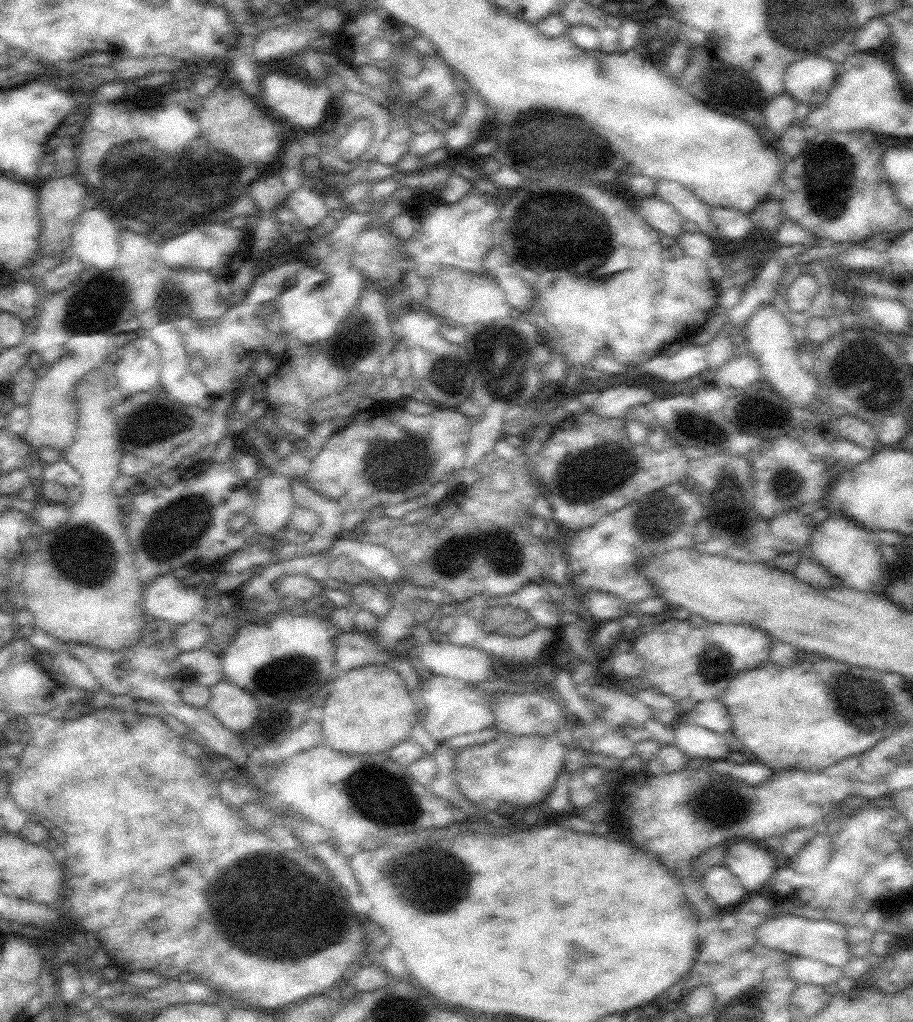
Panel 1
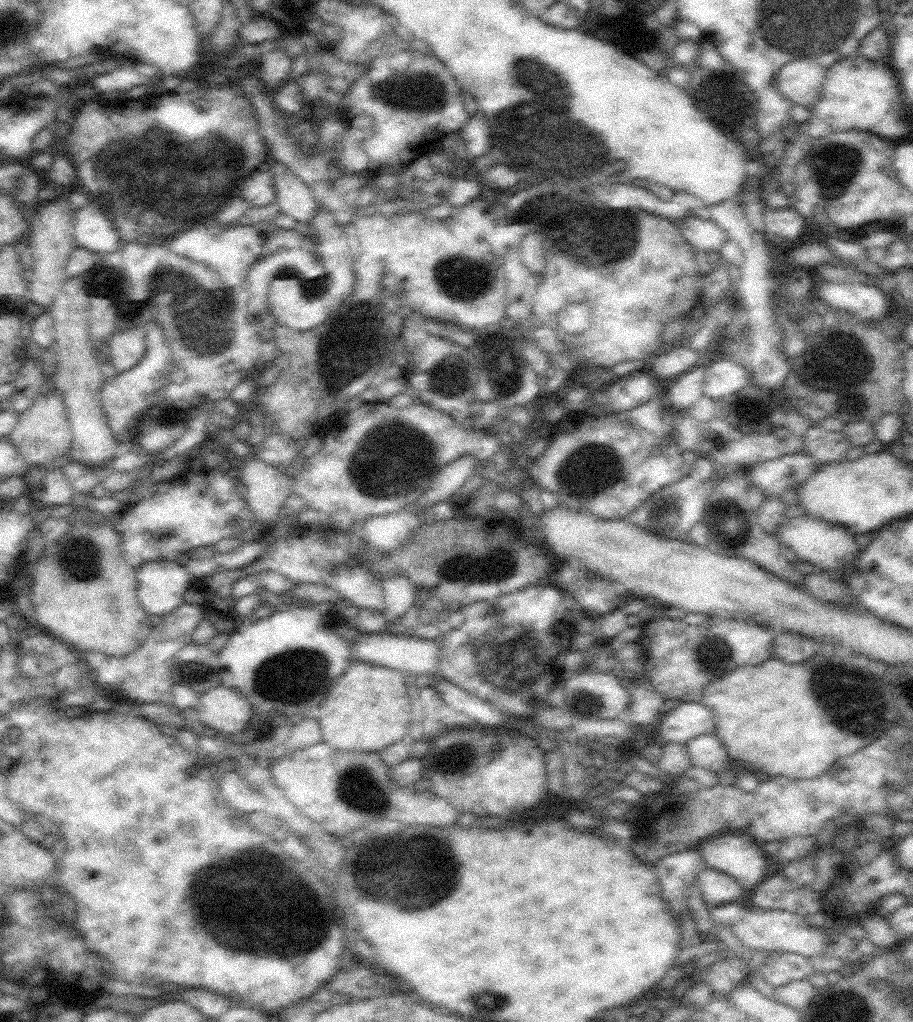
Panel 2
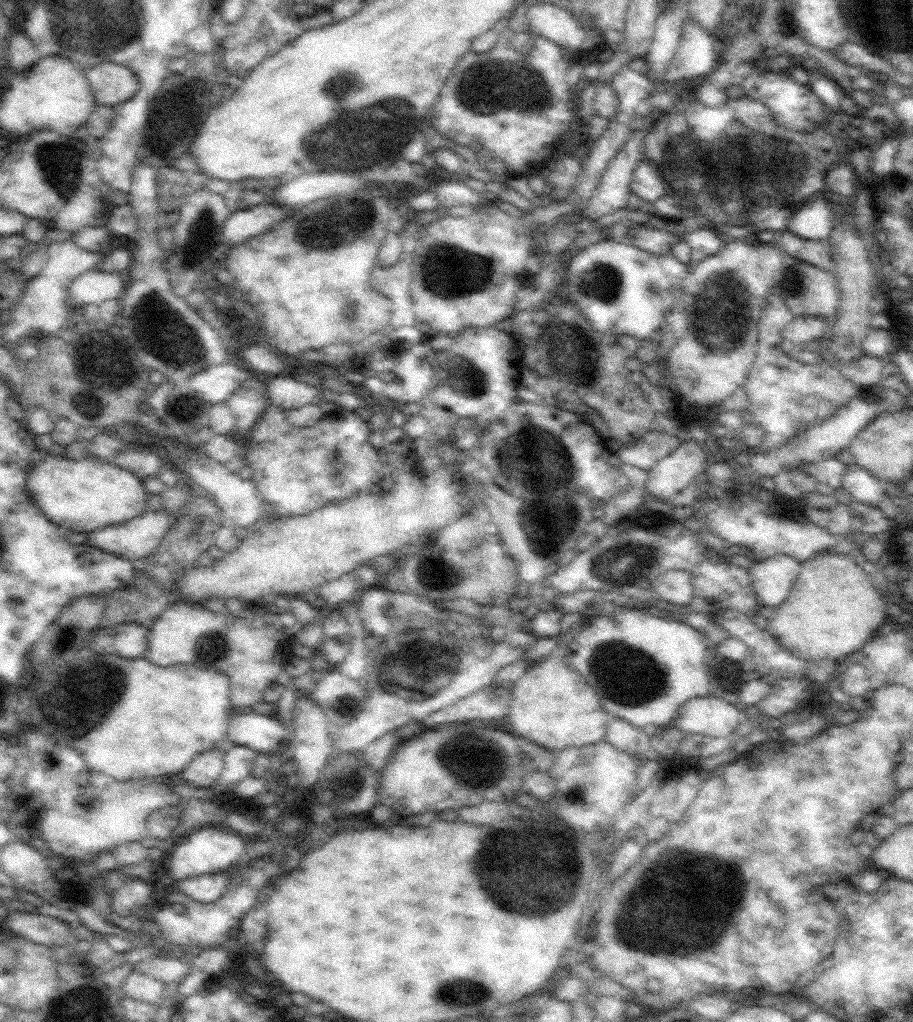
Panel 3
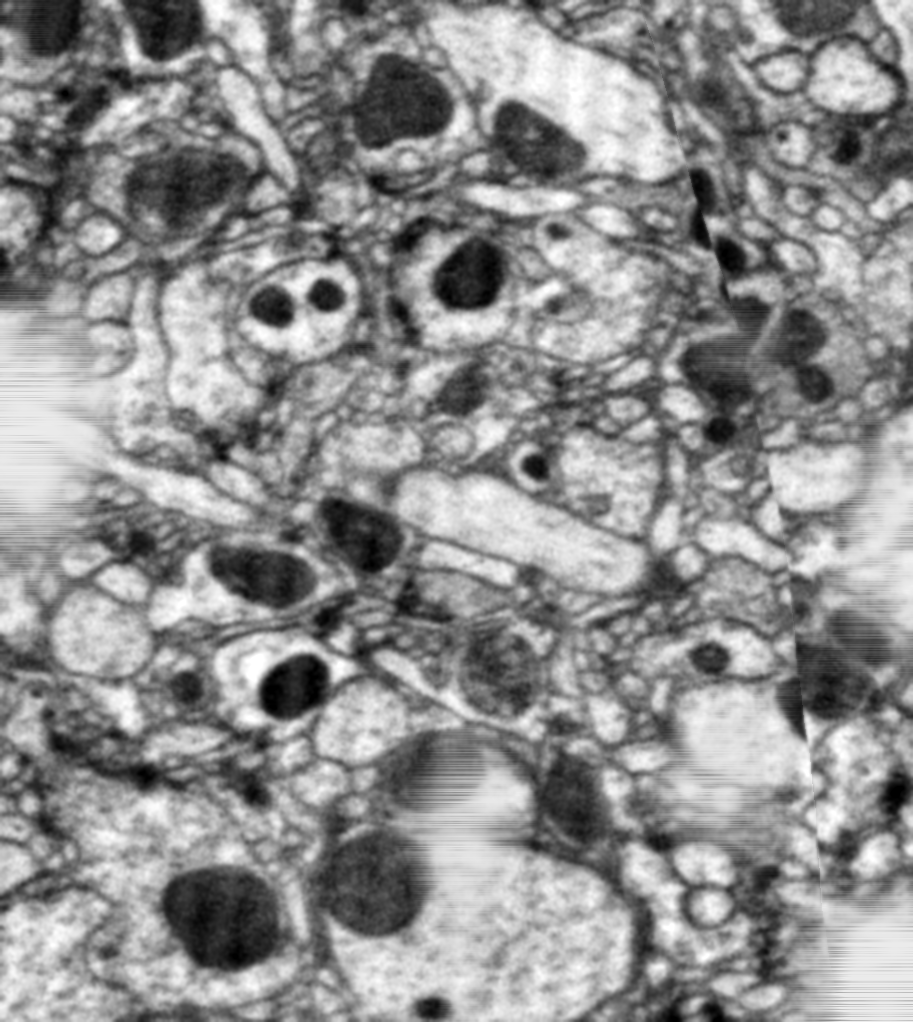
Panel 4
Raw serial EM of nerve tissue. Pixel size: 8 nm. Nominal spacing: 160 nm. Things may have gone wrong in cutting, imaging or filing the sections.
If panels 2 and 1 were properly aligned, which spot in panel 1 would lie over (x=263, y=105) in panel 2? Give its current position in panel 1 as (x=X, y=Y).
(x=260, y=105)

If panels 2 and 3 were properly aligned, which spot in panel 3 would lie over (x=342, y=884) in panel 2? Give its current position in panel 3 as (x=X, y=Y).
(x=583, y=886)

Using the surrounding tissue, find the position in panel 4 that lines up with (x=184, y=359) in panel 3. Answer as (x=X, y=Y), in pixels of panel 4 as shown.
(x=731, y=376)

